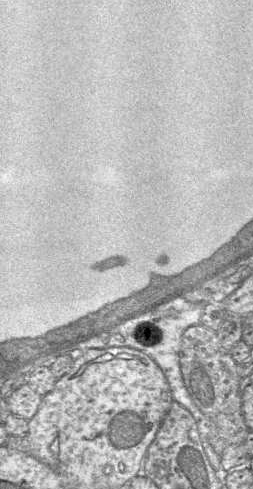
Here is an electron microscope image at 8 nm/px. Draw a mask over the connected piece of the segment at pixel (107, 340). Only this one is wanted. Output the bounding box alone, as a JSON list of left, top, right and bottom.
[72,297,221,472]

